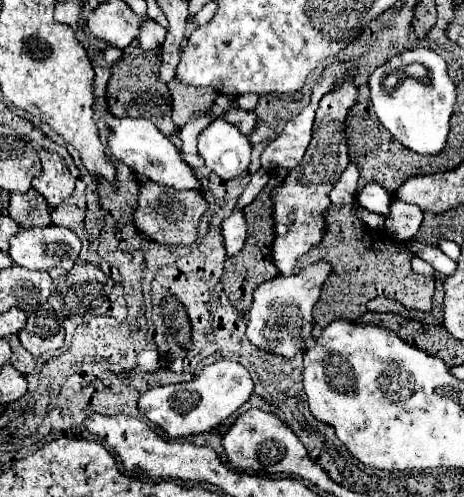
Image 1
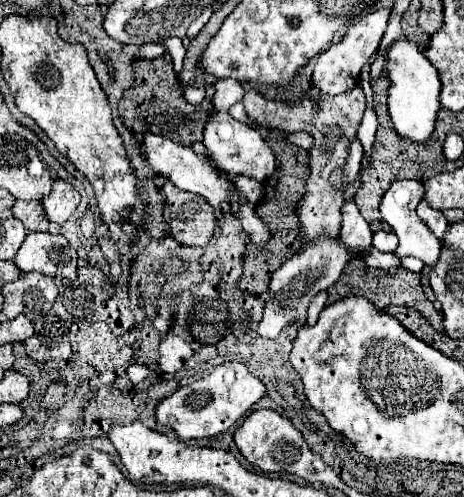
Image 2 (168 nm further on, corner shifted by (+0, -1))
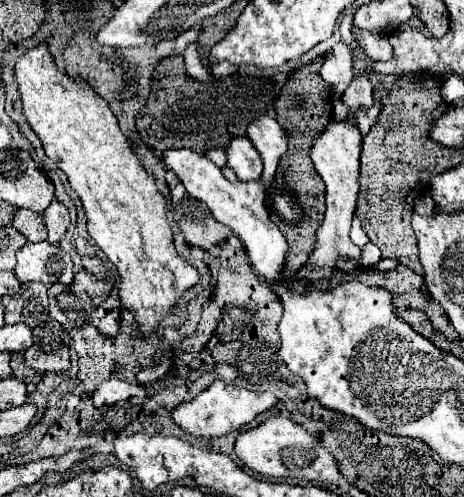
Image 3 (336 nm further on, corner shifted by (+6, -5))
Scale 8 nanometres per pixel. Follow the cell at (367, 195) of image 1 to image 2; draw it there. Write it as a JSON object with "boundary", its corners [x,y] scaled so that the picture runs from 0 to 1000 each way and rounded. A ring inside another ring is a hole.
{"boundary":[[[851,364],[821,404],[821,433],[847,457],[847,465],[860,481],[860,493],[847,505],[856,517],[890,513],[890,517],[907,521],[916,533],[938,533],[938,525],[946,521],[946,509],[950,509],[950,485],[920,461],[920,453],[894,429],[903,400],[912,400],[912,388],[916,388],[916,380],[912,380],[912,368],[903,368],[903,364]]]}

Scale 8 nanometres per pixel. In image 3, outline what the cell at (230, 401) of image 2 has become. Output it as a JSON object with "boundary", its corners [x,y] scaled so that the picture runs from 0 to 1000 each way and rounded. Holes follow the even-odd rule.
{"boundary":[[[463,763],[442,787],[433,787],[416,807],[390,811],[369,827],[369,843],[407,875],[416,879],[438,879],[438,883],[459,883],[489,875],[519,855],[537,851],[550,843],[558,831],[584,823],[597,815],[597,803],[580,787],[537,787],[524,779],[502,779],[476,763]]]}

